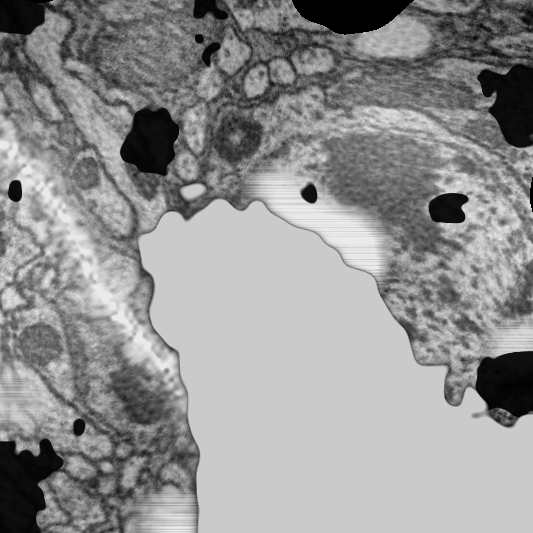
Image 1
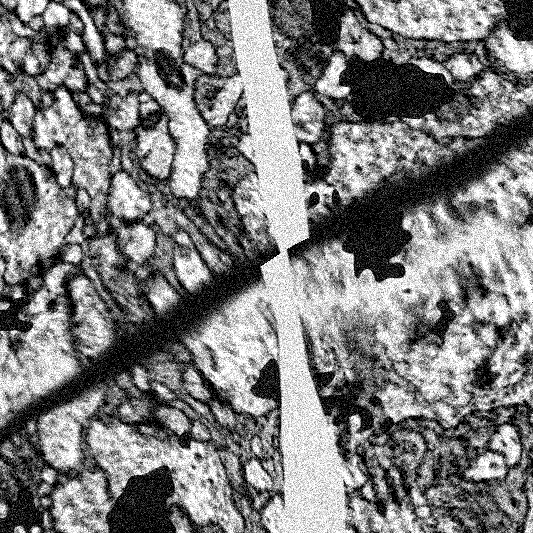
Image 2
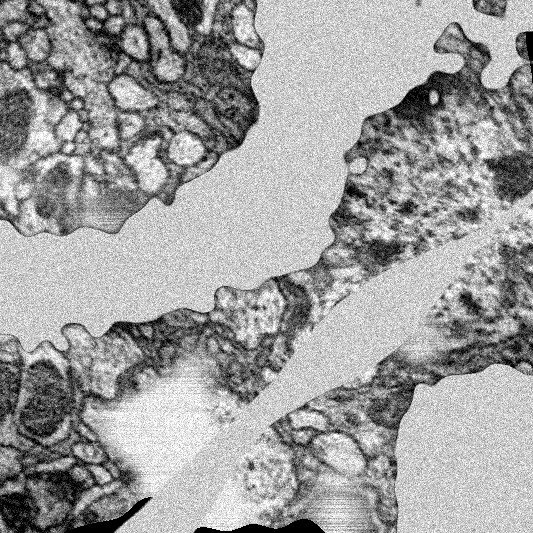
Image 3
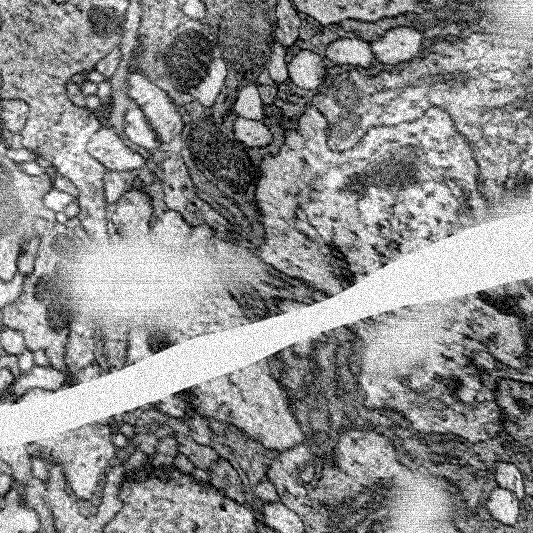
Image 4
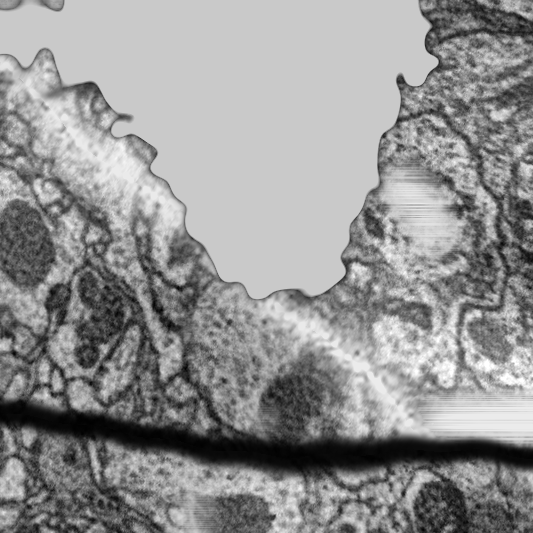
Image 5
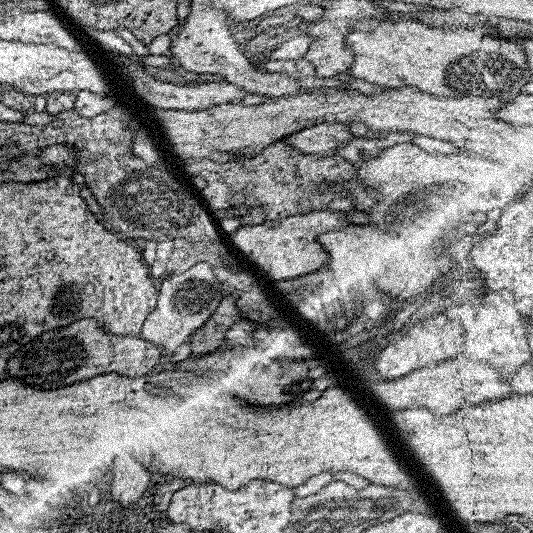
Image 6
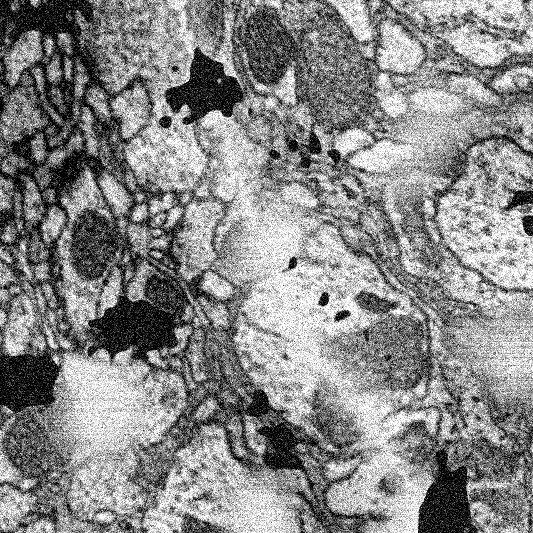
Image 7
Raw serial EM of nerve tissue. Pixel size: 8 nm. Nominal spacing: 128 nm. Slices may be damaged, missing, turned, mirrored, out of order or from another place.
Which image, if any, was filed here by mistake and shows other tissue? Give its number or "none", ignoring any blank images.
6

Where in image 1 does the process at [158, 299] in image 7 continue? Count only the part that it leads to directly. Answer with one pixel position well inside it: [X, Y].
[61, 430]

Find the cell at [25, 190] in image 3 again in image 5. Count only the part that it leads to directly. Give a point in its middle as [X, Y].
[0, 346]

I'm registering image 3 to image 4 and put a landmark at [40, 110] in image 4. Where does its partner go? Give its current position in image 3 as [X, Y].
[71, 42]

